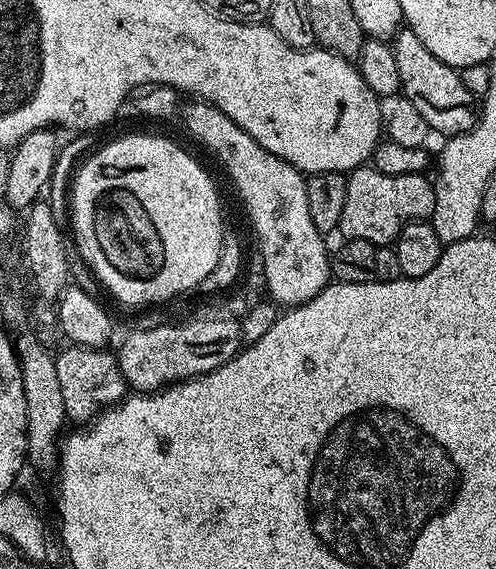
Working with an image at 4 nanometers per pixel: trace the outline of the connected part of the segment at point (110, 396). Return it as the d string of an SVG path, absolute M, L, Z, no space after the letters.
M68 344L66 348L60 348L54 358L65 411L72 422L75 420L75 423L86 423L128 396L129 386L123 378L119 358L112 350L110 353L110 348L90 349L84 345L72 344Z

